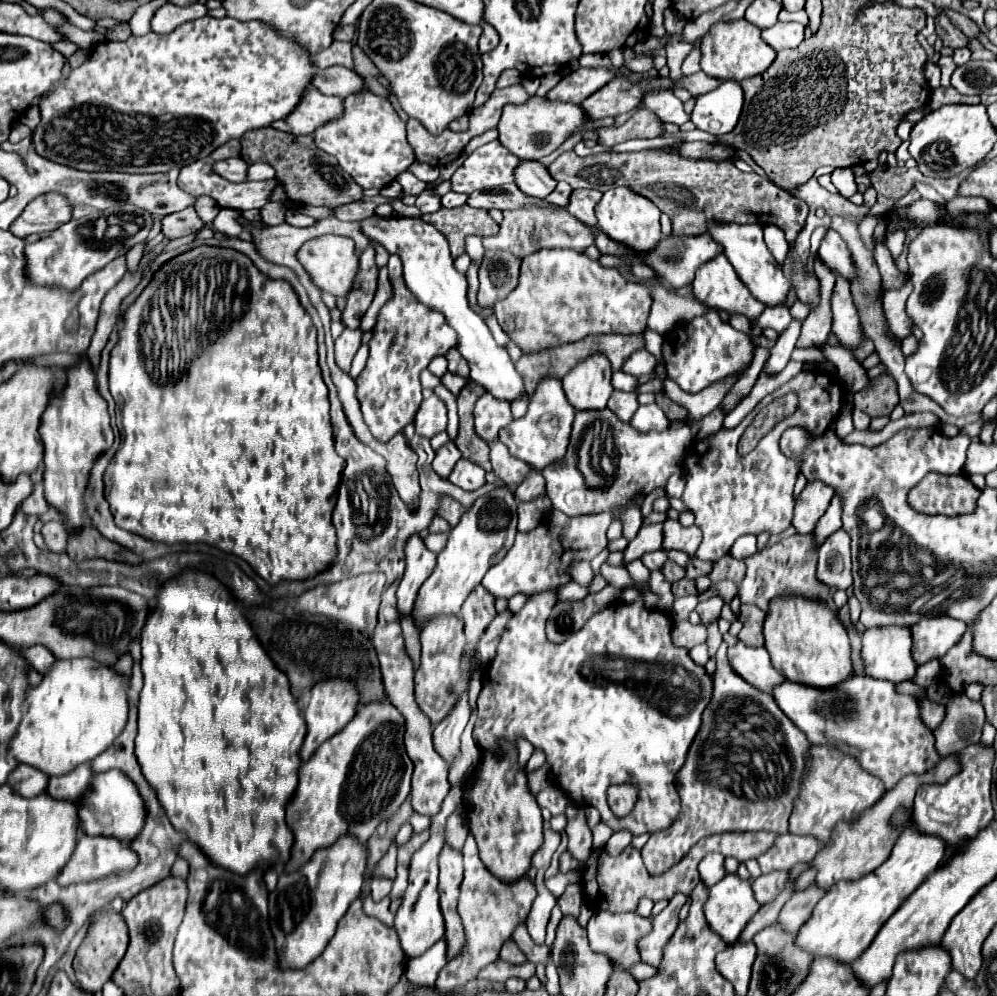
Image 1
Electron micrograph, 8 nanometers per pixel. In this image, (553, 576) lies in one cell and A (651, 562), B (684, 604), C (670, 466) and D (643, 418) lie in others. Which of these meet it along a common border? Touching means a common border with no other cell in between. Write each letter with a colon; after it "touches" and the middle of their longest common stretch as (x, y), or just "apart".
A: apart
B: apart
C: touches (584, 513)
D: apart

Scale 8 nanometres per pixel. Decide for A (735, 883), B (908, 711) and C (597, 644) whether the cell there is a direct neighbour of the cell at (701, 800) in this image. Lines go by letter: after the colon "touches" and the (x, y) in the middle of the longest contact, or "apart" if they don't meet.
A: apart
B: touches (790, 719)
C: touches (685, 759)

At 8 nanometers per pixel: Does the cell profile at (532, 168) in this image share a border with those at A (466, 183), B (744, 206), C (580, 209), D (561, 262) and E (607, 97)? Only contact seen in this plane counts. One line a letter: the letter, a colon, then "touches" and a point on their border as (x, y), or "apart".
A: touches (514, 171)
B: touches (551, 175)
C: apart
D: apart
E: apart

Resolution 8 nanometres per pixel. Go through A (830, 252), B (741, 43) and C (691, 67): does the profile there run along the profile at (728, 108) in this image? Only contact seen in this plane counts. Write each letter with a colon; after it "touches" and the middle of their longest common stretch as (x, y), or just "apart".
A: apart
B: touches (731, 80)
C: apart

